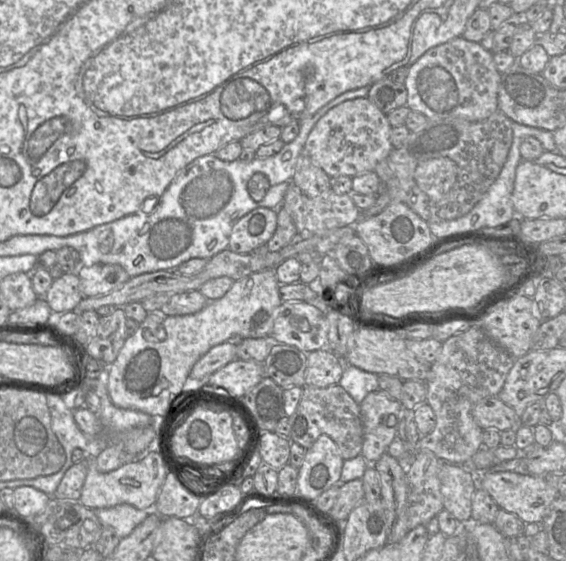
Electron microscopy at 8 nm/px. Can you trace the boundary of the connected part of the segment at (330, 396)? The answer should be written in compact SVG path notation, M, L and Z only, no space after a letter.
M339 383L324 388L310 385L305 385L302 388L298 406L289 417L290 441L308 449L321 434L326 434L336 443L344 460L360 455L363 447L363 426L360 406L354 399Z

